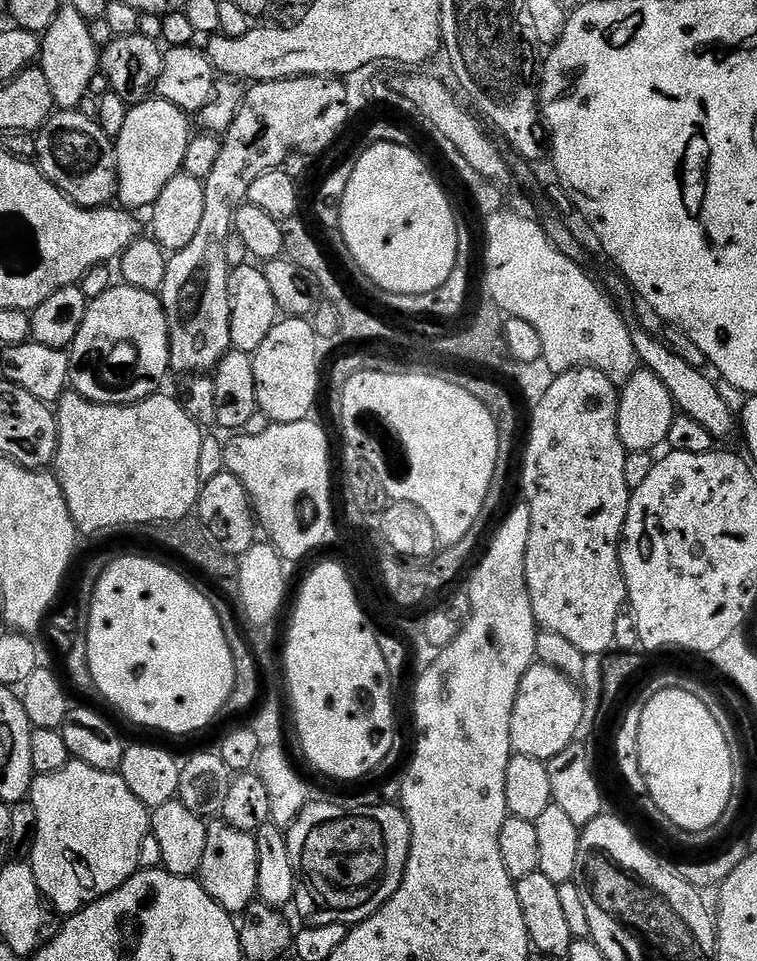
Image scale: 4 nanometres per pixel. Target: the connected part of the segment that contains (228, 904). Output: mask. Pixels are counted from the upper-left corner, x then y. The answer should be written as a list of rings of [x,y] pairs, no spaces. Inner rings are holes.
[[[213,819],[206,830],[206,850],[202,854],[198,879],[206,894],[210,894],[210,898],[218,902],[222,910],[234,918],[243,914],[258,900],[258,848],[255,835],[234,830],[234,826],[224,823],[223,819]]]

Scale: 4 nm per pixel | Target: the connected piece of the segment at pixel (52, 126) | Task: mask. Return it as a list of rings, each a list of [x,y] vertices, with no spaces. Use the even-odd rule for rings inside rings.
[[[56,110],[35,133],[35,163],[40,173],[63,196],[68,196],[83,208],[103,208],[113,203],[117,195],[116,146],[95,119],[84,117],[78,110]]]

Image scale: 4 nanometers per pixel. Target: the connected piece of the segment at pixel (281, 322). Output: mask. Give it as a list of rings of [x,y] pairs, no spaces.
[[[280,318],[266,334],[262,346],[252,356],[254,382],[257,386],[259,411],[267,414],[269,421],[277,424],[289,424],[309,419],[313,415],[312,407],[316,404],[316,391],[320,388],[320,356],[316,353],[318,337],[316,329],[308,318]]]

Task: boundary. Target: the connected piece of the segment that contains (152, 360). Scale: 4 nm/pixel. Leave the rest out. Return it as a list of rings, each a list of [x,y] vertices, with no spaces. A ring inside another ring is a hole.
[[[125,282],[113,283],[104,294],[99,294],[98,297],[88,301],[88,309],[86,310],[86,318],[82,318],[82,326],[78,326],[78,334],[74,338],[72,347],[67,349],[68,361],[70,362],[70,370],[68,371],[68,378],[71,387],[77,392],[79,396],[83,396],[85,400],[91,400],[93,404],[137,404],[139,400],[144,400],[148,396],[157,395],[161,391],[160,383],[163,382],[167,376],[170,376],[170,369],[172,363],[170,362],[170,334],[168,333],[168,323],[166,322],[166,314],[164,307],[160,301],[159,295],[155,292],[147,292],[146,290],[136,289],[134,286]],[[126,350],[129,352],[130,360],[126,366],[118,374],[109,374],[110,368],[114,362],[116,352]]]

